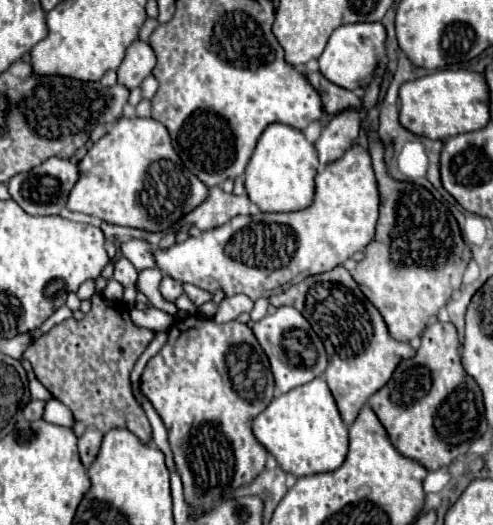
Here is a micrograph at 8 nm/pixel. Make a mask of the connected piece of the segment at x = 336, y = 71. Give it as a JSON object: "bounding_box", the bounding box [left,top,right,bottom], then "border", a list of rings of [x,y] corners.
{"bounding_box":[318,21,386,91],"border":[[[380,21],[340,25],[330,35],[328,45],[318,59],[320,73],[348,91],[354,91],[356,87],[366,87],[374,79],[374,71],[386,63],[386,39],[386,27]]]}

